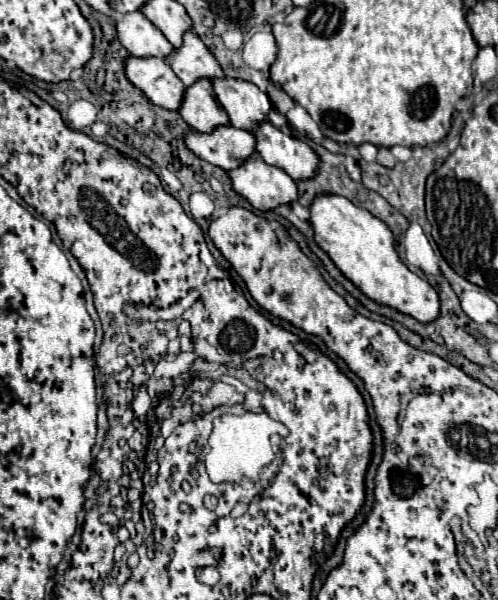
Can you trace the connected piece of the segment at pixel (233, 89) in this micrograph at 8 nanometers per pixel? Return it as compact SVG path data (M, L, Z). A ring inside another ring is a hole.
M215 77L211 83L215 97L227 111L233 127L253 131L255 123L267 121L267 111L271 111L273 105L257 85L231 77Z

